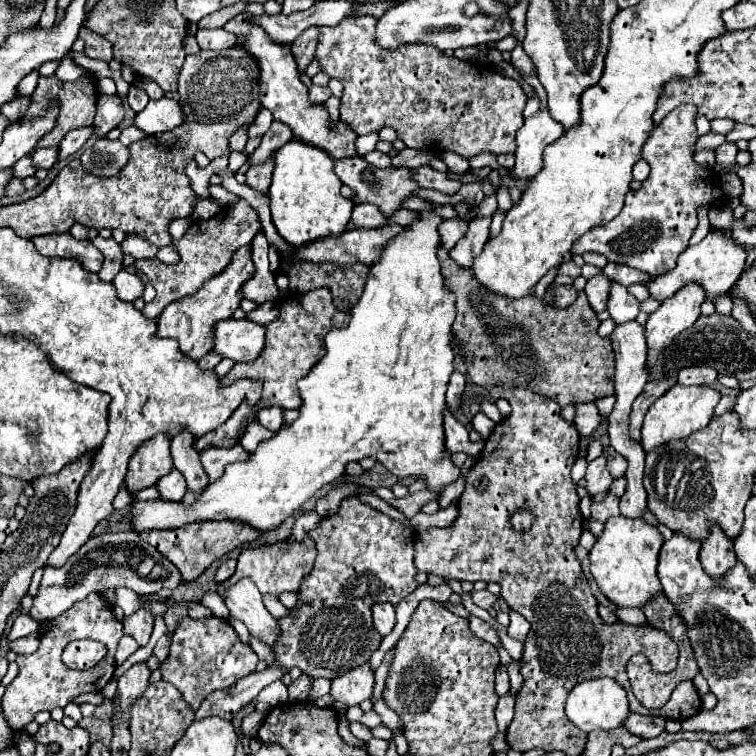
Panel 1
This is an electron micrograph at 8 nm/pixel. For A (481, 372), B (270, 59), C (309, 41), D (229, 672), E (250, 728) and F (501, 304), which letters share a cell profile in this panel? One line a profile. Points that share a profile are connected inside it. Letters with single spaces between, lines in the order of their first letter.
A F
B
C
D
E

